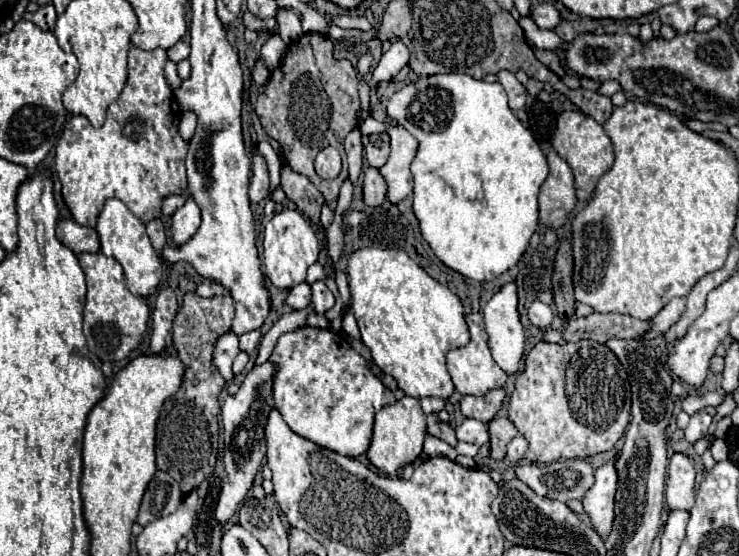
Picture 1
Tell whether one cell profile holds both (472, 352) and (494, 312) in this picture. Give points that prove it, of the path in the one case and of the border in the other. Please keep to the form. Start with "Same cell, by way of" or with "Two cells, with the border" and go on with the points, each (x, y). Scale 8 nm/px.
Two cells, with the border (482, 311), (490, 354), (494, 362), (507, 375), (511, 376)

